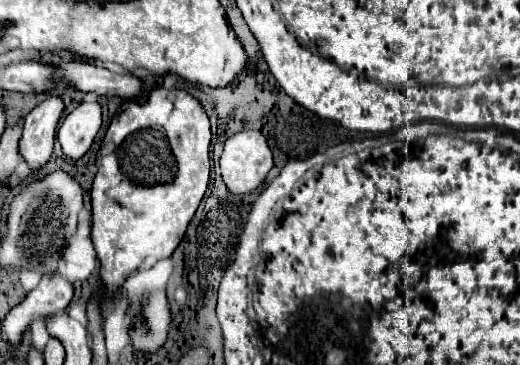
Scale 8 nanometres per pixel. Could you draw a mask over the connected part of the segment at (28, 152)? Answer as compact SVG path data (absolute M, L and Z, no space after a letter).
M53 95L53 97L45 99L41 105L37 105L23 119L19 153L31 173L39 171L51 159L53 143L55 143L55 129L57 129L59 117L63 113L63 107L65 105L63 105L61 97Z

